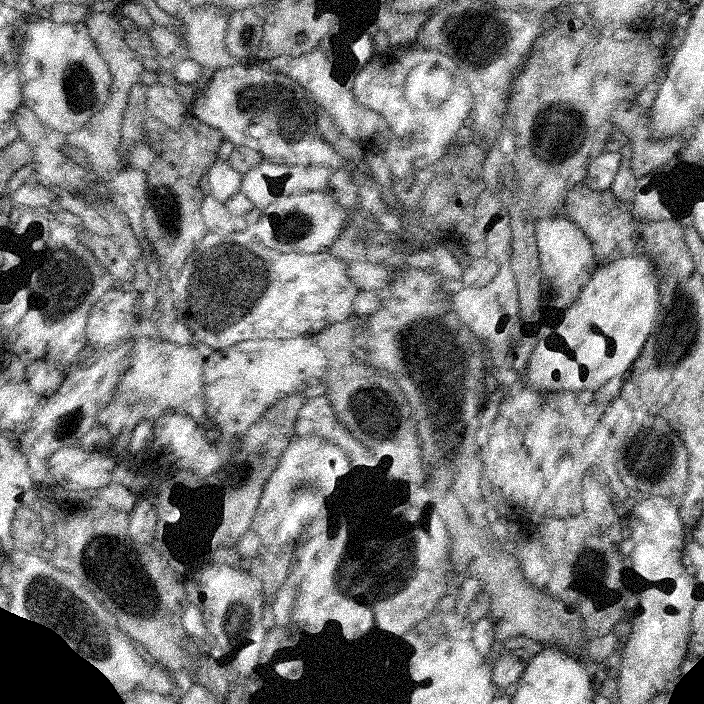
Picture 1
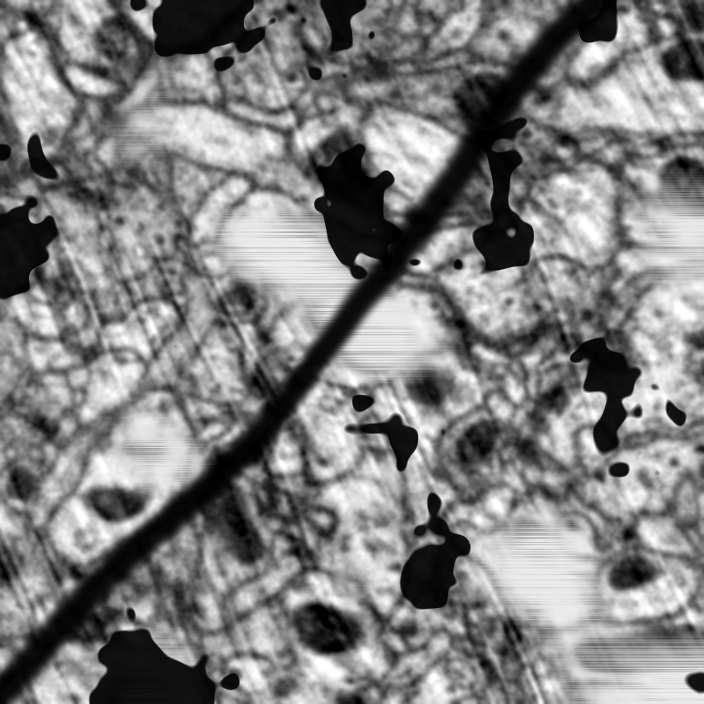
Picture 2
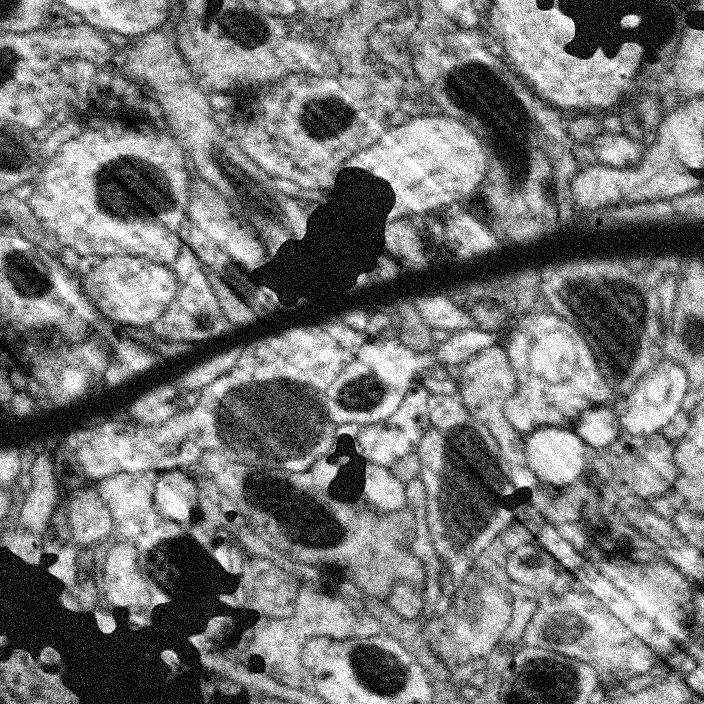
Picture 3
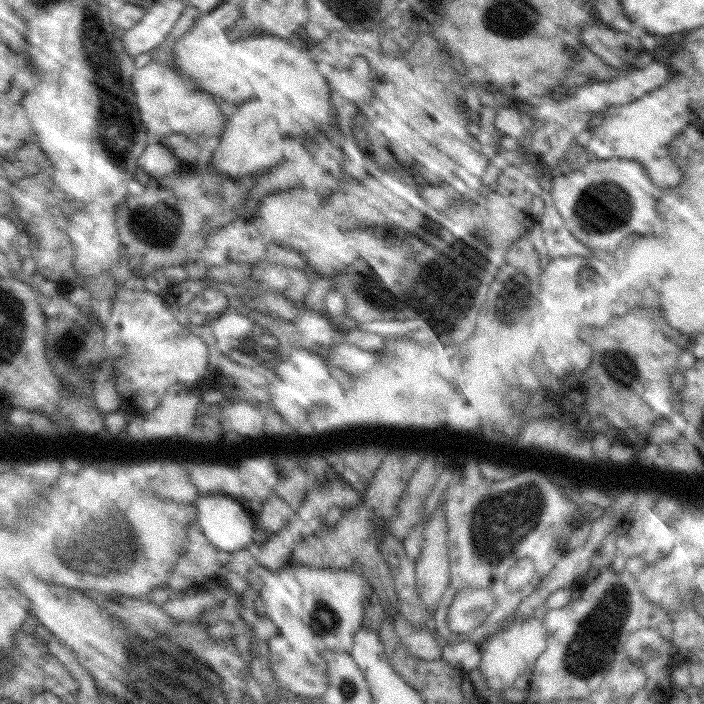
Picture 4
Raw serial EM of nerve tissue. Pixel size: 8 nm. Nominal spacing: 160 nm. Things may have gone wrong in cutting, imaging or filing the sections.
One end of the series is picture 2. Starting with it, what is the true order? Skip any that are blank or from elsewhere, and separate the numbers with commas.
2, 3, 1, 4

